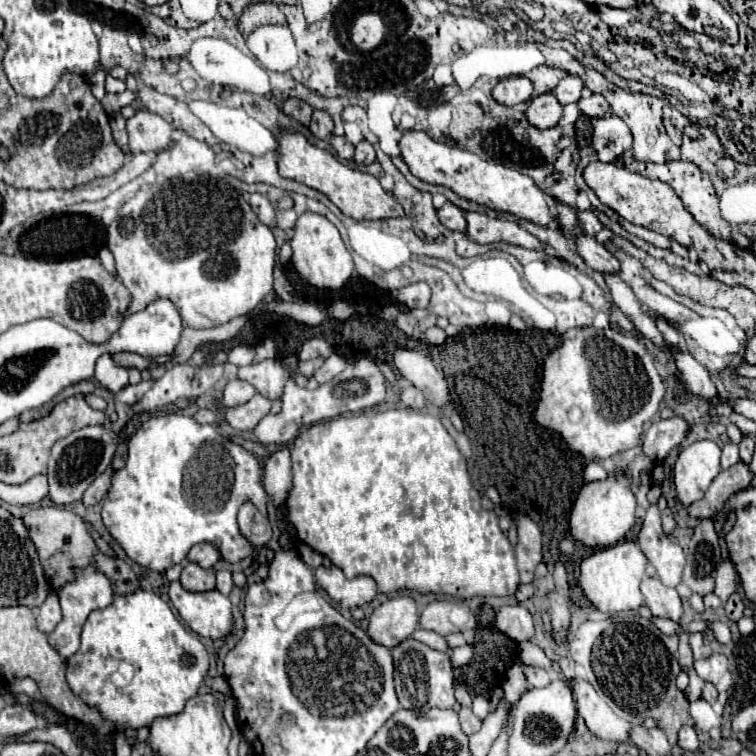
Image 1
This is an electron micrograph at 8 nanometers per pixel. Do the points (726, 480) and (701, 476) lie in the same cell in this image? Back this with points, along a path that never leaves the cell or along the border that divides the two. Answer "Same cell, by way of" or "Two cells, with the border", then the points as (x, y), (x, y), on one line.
Two cells, with the border (685, 509), (691, 503), (700, 501), (705, 496), (709, 485), (722, 470)

